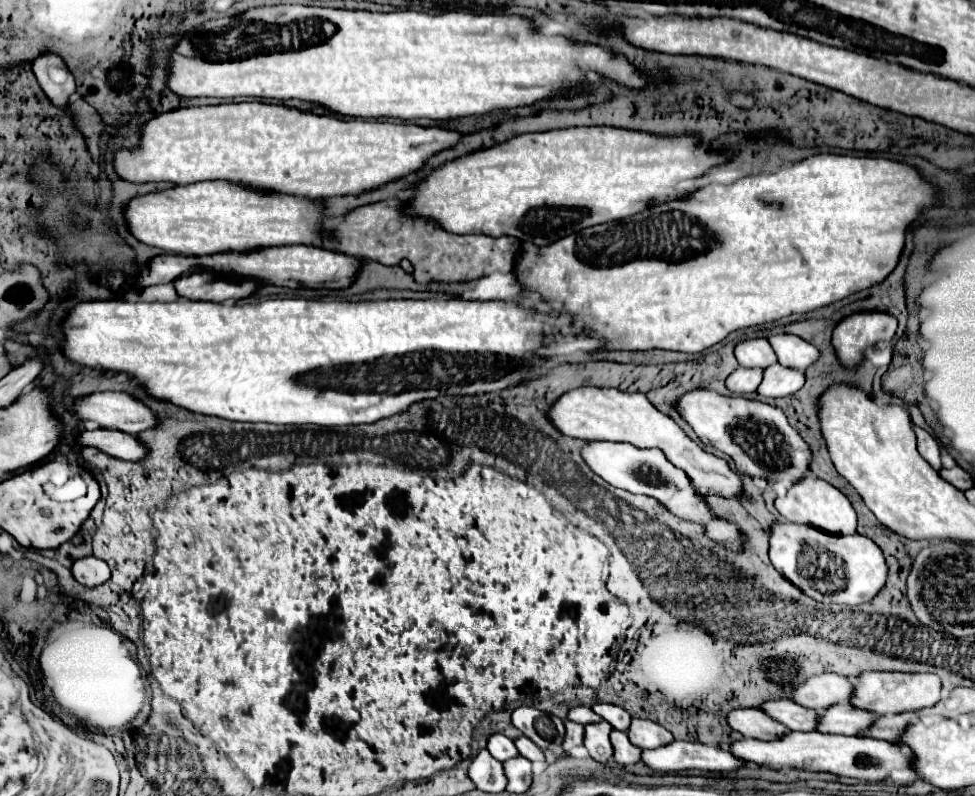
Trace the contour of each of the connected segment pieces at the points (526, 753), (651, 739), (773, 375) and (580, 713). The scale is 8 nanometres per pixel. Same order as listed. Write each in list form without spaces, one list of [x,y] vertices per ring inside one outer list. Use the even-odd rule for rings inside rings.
[[[519,737],[517,741],[515,741],[515,747],[519,749],[519,753],[525,757],[525,759],[529,759],[529,761],[545,761],[545,755],[543,755],[543,751],[537,747],[537,745],[531,745],[531,741],[527,741],[527,737]]]
[[[633,719],[627,735],[629,735],[629,741],[635,747],[639,747],[641,751],[665,747],[673,741],[673,735],[665,727],[661,727],[659,723],[653,723],[649,719]]]
[[[775,363],[771,369],[765,369],[763,381],[757,389],[763,397],[787,397],[791,393],[797,393],[803,387],[803,373],[797,369],[783,369],[783,365]]]
[[[573,707],[567,715],[569,721],[573,723],[579,723],[579,725],[589,725],[589,723],[599,723],[603,721],[591,707]]]

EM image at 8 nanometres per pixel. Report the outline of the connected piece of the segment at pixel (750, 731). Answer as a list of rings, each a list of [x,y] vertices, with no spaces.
[[[735,709],[729,713],[727,721],[743,737],[751,737],[759,741],[775,741],[791,731],[787,725],[763,713],[763,709]]]

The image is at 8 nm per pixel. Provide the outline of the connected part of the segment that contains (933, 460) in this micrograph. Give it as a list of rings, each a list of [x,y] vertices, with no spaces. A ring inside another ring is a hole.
[[[915,425],[915,437],[917,437],[917,451],[921,453],[921,457],[933,467],[933,469],[941,469],[941,459],[939,459],[939,443],[933,435],[929,435],[925,429]]]

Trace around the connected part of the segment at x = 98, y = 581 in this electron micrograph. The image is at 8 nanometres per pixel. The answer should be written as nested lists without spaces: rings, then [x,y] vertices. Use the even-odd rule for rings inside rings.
[[[83,557],[83,559],[77,559],[73,563],[73,569],[71,569],[73,577],[87,585],[87,587],[97,587],[97,585],[103,585],[111,579],[111,569],[105,561],[97,559],[97,557]]]

